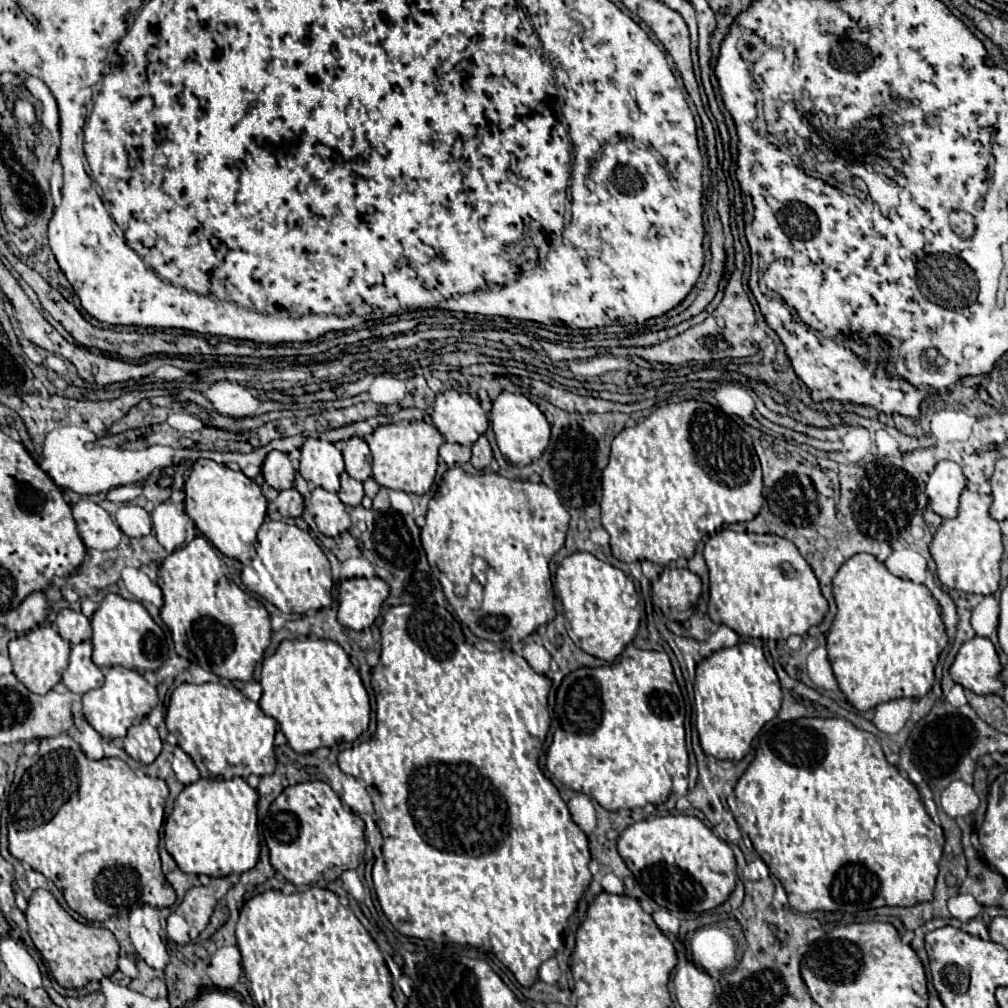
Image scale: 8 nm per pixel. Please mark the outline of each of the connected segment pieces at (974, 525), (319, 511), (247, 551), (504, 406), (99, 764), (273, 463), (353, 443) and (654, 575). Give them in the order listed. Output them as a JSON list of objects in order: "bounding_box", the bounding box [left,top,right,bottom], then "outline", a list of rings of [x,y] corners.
[{"bounding_box":[929,489,1003,595],"outline":[[[965,489],[959,499],[959,515],[955,519],[943,519],[943,523],[937,527],[929,551],[937,563],[939,581],[945,587],[981,595],[993,595],[999,589],[999,563],[1003,555],[1003,543],[999,523],[989,515],[989,505],[989,493],[975,493]]]},{"bounding_box":[311,489,351,537],"outline":[[[315,489],[311,493],[311,503],[313,503],[313,515],[319,533],[327,537],[337,537],[351,527],[351,519],[337,493]]]},{"bounding_box":[185,459,267,565],"outline":[[[199,459],[191,467],[191,475],[185,483],[185,511],[195,521],[195,527],[227,557],[251,565],[255,557],[257,531],[265,521],[267,499],[261,487],[245,477],[241,471],[231,471],[209,459]]]},{"bounding_box":[489,391,551,467],"outline":[[[503,391],[495,401],[493,401],[493,409],[489,413],[491,419],[491,427],[495,433],[495,441],[499,445],[499,451],[517,467],[525,467],[533,461],[539,459],[539,455],[543,455],[547,443],[549,443],[549,435],[551,435],[551,427],[545,419],[545,415],[539,411],[539,407],[535,403],[531,403],[525,395],[517,395],[517,393],[509,393]]]},{"bounding_box":[9,743,175,921],"outline":[[[71,743],[71,747],[61,747],[49,755],[43,755],[35,765],[31,765],[23,773],[23,779],[21,779],[19,787],[15,789],[15,793],[9,797],[9,815],[11,815],[11,819],[9,819],[9,851],[13,853],[15,859],[29,863],[35,871],[39,871],[41,875],[51,879],[55,883],[55,887],[63,893],[67,905],[89,921],[105,921],[113,915],[125,917],[133,905],[143,905],[143,903],[159,907],[159,909],[171,907],[175,903],[175,891],[163,875],[161,859],[159,859],[159,851],[157,851],[159,829],[163,825],[163,805],[165,805],[167,795],[169,795],[169,789],[167,789],[167,783],[163,779],[149,777],[149,775],[137,775],[121,759],[107,759],[105,757],[99,761],[91,761],[83,755],[81,749],[77,749],[75,743]]]},{"bounding_box":[261,451,295,491],"outline":[[[271,451],[271,453],[265,457],[261,469],[263,469],[265,481],[267,481],[273,489],[283,491],[283,489],[291,489],[291,487],[293,487],[295,469],[293,469],[293,465],[291,465],[291,461],[289,461],[289,457],[287,457],[285,453],[281,453],[281,451]]]},{"bounding_box":[343,437,371,481],"outline":[[[359,437],[347,439],[347,445],[343,449],[343,461],[345,461],[345,471],[353,479],[365,481],[371,477],[371,453],[363,439]]]},{"bounding_box":[641,561,663,583],"outline":[[[643,561],[641,563],[641,568],[643,575],[653,583],[655,579],[659,579],[659,571],[663,571],[663,567],[661,565],[655,565],[655,563],[651,563],[651,561]]]}]

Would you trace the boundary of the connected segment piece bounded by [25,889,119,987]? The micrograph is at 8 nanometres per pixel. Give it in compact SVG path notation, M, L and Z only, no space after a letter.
M33 891L25 917L35 947L41 951L51 975L61 987L83 987L89 981L101 981L103 977L109 977L117 971L119 943L115 935L105 927L91 927L73 919L49 891Z

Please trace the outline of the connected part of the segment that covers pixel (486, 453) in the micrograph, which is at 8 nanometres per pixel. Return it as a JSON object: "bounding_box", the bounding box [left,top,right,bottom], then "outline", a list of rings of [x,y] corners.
{"bounding_box":[471,435,493,469],"outline":[[[481,435],[475,445],[473,445],[473,457],[471,457],[471,465],[475,469],[487,469],[489,463],[493,459],[493,453],[491,453],[491,445],[487,441],[485,435]]]}

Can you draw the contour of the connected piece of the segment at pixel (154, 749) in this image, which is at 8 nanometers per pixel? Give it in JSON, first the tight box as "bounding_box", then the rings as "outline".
{"bounding_box":[125,719,161,765],"outline":[[[147,719],[133,725],[125,737],[125,751],[129,757],[139,761],[141,765],[151,765],[161,753],[161,739],[153,725]]]}

